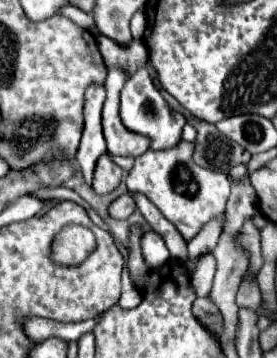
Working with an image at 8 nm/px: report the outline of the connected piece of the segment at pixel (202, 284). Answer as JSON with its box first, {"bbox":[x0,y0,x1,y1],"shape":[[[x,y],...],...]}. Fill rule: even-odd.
{"bbox":[191,254,215,296],"shape":[[[207,254],[197,260],[197,268],[191,276],[191,286],[195,290],[195,296],[205,296],[211,290],[213,284],[213,274],[215,274],[215,258],[213,254]]]}

